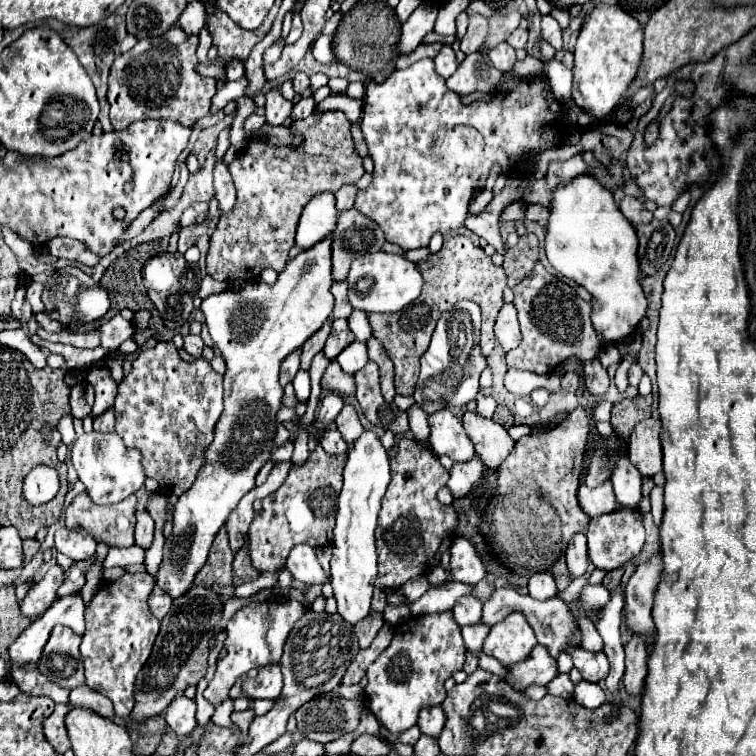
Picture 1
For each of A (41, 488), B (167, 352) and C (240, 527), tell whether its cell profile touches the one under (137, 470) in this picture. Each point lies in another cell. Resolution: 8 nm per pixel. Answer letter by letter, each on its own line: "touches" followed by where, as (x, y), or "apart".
A: apart
B: touches (135, 448)
C: apart

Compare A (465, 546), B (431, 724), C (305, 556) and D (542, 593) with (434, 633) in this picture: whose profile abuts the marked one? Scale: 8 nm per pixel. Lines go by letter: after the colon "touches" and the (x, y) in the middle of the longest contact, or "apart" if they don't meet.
A: apart
B: touches (423, 707)
C: apart
D: apart

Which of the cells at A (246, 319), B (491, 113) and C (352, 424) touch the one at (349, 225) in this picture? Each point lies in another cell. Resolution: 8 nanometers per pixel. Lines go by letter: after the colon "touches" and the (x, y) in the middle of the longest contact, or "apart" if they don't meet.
A: touches (330, 259)
B: touches (372, 220)
C: apart

